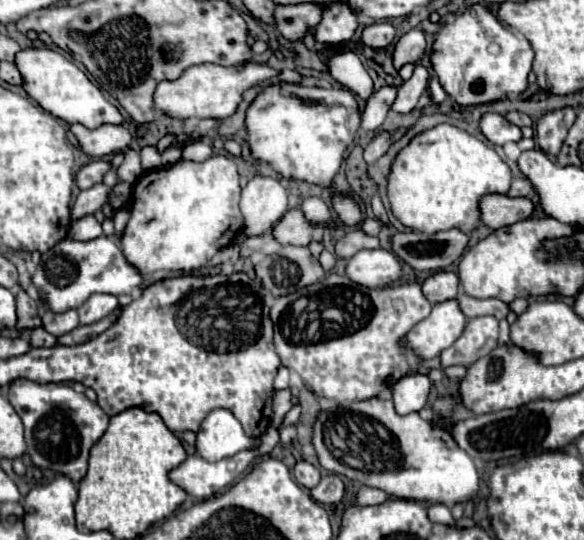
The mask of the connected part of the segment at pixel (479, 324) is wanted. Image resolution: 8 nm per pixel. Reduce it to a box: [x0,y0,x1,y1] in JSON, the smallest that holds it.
[441,316,499,366]

